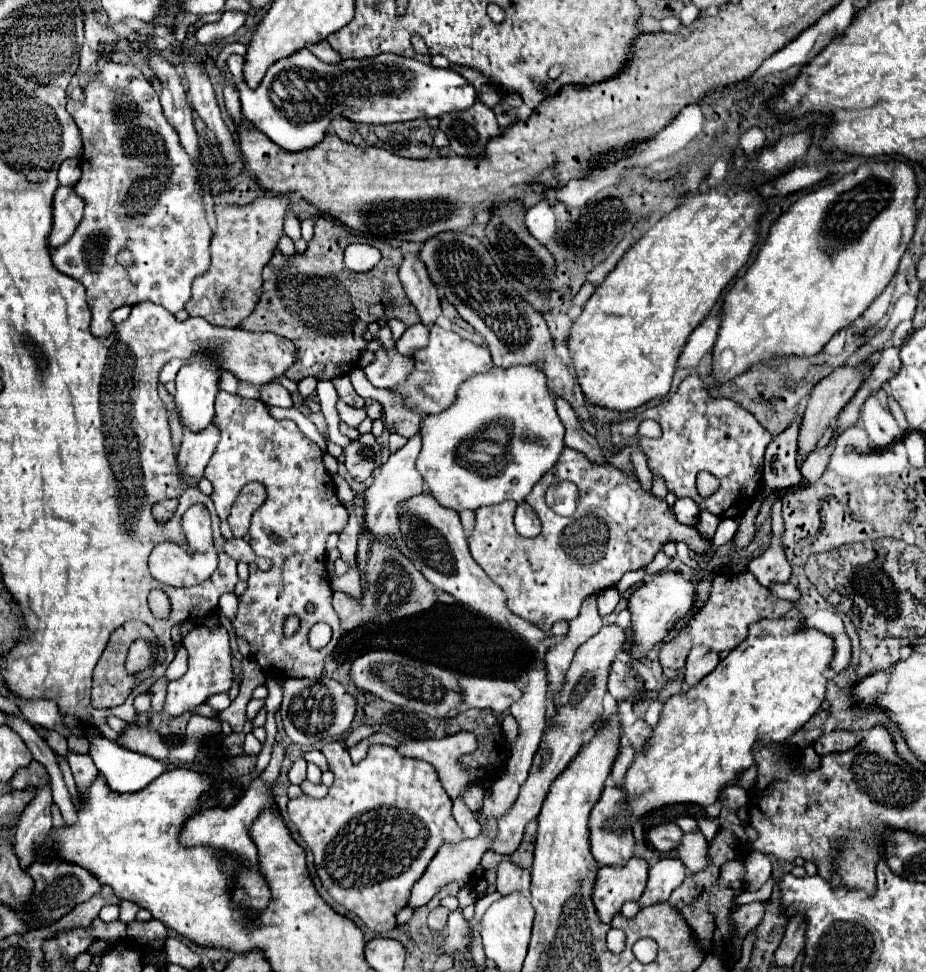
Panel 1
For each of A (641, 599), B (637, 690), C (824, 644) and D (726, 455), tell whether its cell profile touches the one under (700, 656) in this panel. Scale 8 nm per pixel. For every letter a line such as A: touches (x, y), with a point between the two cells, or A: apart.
A: apart
B: apart
C: touches (708, 673)
D: apart

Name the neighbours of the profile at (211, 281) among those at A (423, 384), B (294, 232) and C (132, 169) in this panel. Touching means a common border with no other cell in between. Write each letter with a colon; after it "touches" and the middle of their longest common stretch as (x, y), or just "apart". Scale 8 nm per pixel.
A: apart
B: touches (284, 222)
C: touches (202, 274)

